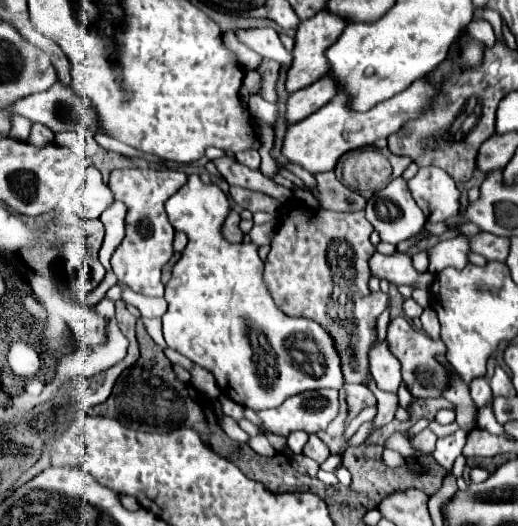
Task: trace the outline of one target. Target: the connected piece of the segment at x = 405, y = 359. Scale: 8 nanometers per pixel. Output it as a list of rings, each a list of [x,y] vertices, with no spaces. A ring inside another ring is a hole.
[[[402,317],[390,321],[390,325],[388,325],[388,339],[386,341],[388,341],[390,351],[394,353],[394,357],[398,357],[398,361],[402,365],[402,379],[408,385],[410,393],[416,399],[440,397],[442,391],[448,385],[448,379],[450,379],[450,371],[436,361],[436,355],[440,355],[440,349],[444,347],[442,341],[434,341],[426,333],[412,329],[410,323],[406,319],[402,319]]]

